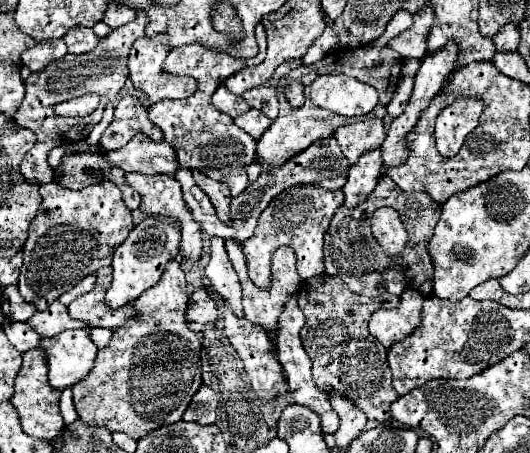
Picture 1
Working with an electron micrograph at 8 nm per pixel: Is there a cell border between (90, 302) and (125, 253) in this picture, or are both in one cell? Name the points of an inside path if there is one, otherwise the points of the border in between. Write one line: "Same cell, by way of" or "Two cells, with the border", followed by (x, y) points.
Two cells, with the border (110, 266), (112, 267), (112, 283), (105, 295), (108, 304), (113, 309), (116, 309), (133, 302)

